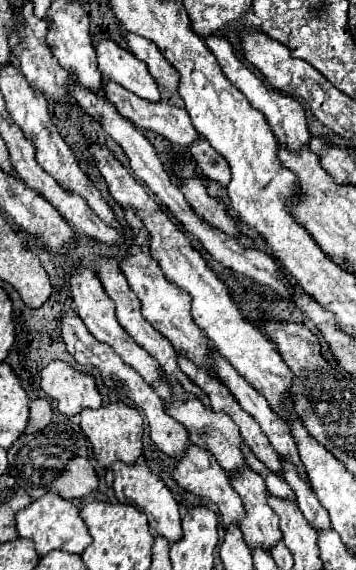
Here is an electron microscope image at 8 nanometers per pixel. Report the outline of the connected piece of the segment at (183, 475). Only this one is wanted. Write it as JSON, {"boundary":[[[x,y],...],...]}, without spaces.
{"boundary":[[[189,445],[189,449],[185,449],[183,457],[175,459],[175,469],[173,469],[173,481],[177,481],[177,485],[201,499],[213,501],[221,513],[223,525],[229,527],[229,523],[237,523],[241,521],[241,515],[245,515],[245,511],[241,509],[241,499],[237,497],[237,493],[233,493],[233,487],[229,485],[229,477],[227,473],[221,469],[221,465],[217,463],[217,459],[213,457],[213,453],[209,453],[207,449],[199,447],[199,445]]]}

